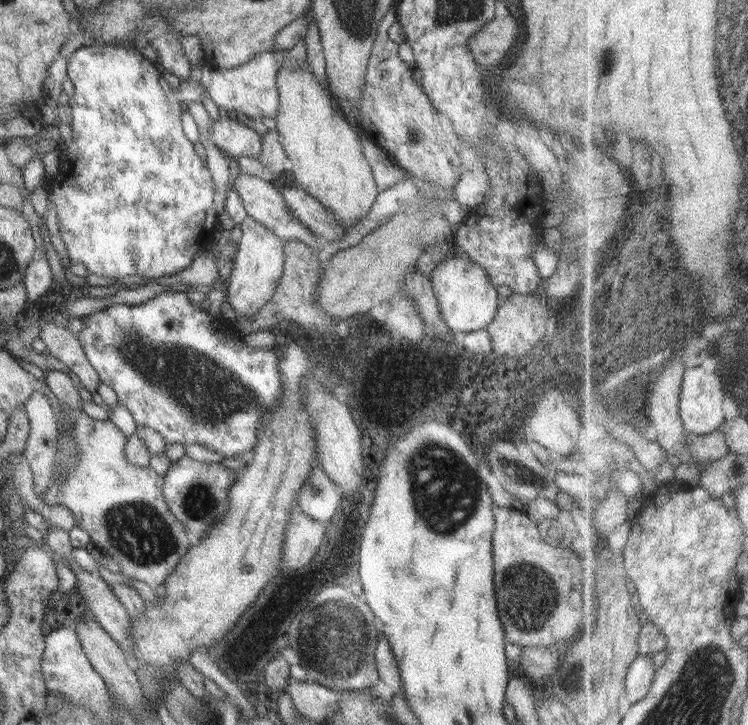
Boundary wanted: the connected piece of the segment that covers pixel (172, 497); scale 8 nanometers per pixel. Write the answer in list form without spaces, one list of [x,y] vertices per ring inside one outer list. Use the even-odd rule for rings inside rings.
[[[184,455],[170,464],[163,482],[163,496],[170,512],[186,527],[191,544],[199,543],[205,532],[229,509],[230,487],[238,472],[220,463],[203,463]]]

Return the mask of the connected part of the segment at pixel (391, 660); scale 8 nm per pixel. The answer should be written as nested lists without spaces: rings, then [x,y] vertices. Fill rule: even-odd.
[[[379,631],[378,644],[375,650],[375,661],[379,680],[394,690],[395,697],[404,696],[403,680],[400,676],[397,660],[394,658],[388,639],[381,631]]]

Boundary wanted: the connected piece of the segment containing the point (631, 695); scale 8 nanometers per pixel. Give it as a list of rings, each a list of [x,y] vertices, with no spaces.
[[[640,655],[629,670],[627,680],[627,705],[636,705],[650,695],[654,687],[658,667],[651,655]]]

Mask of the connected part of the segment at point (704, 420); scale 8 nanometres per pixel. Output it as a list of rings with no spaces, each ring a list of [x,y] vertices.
[[[702,365],[689,367],[681,396],[681,413],[686,428],[697,435],[722,430],[727,421],[724,399],[728,395],[720,374],[706,372]]]

